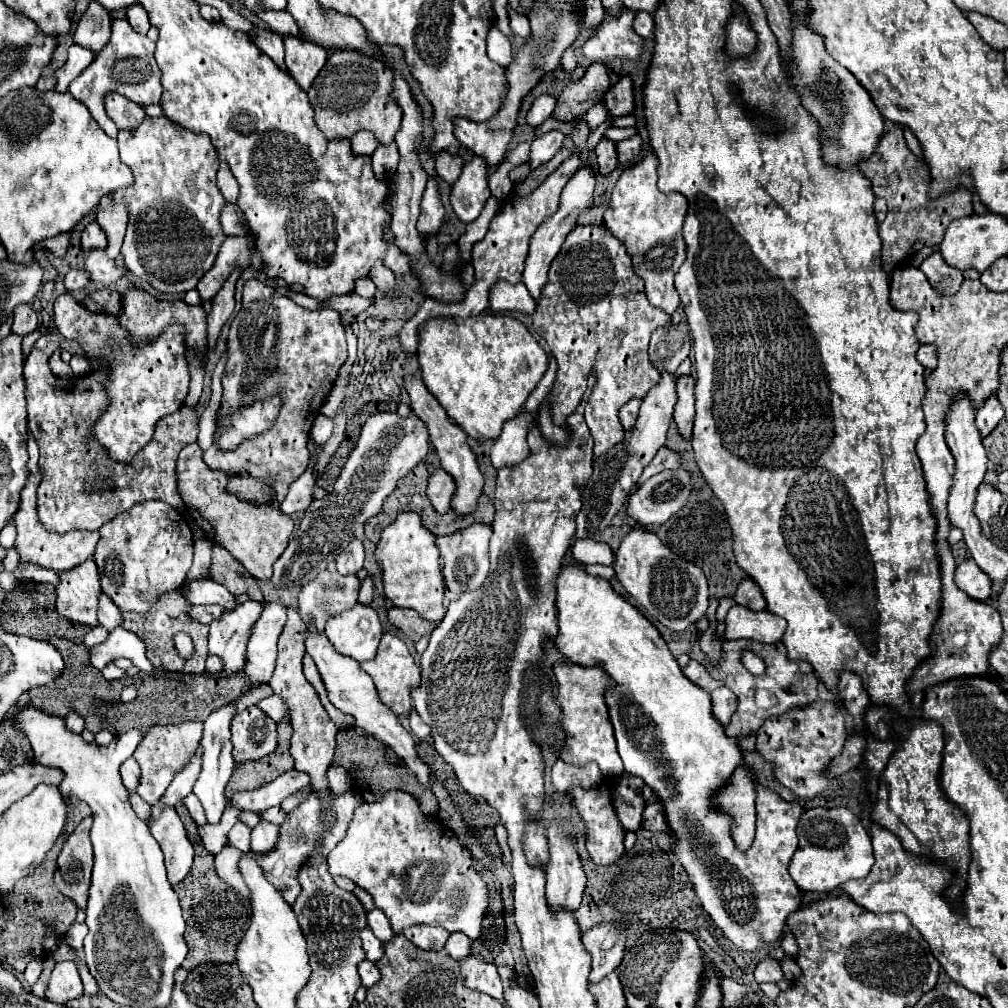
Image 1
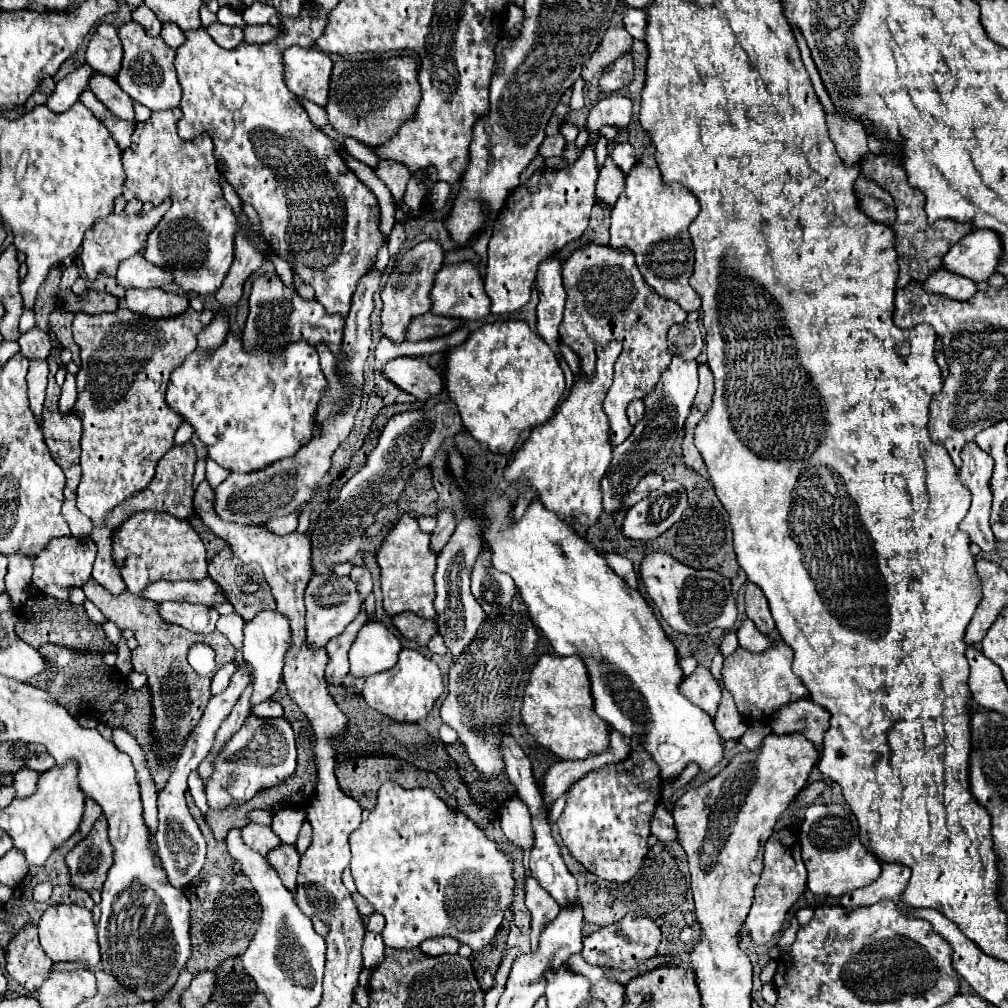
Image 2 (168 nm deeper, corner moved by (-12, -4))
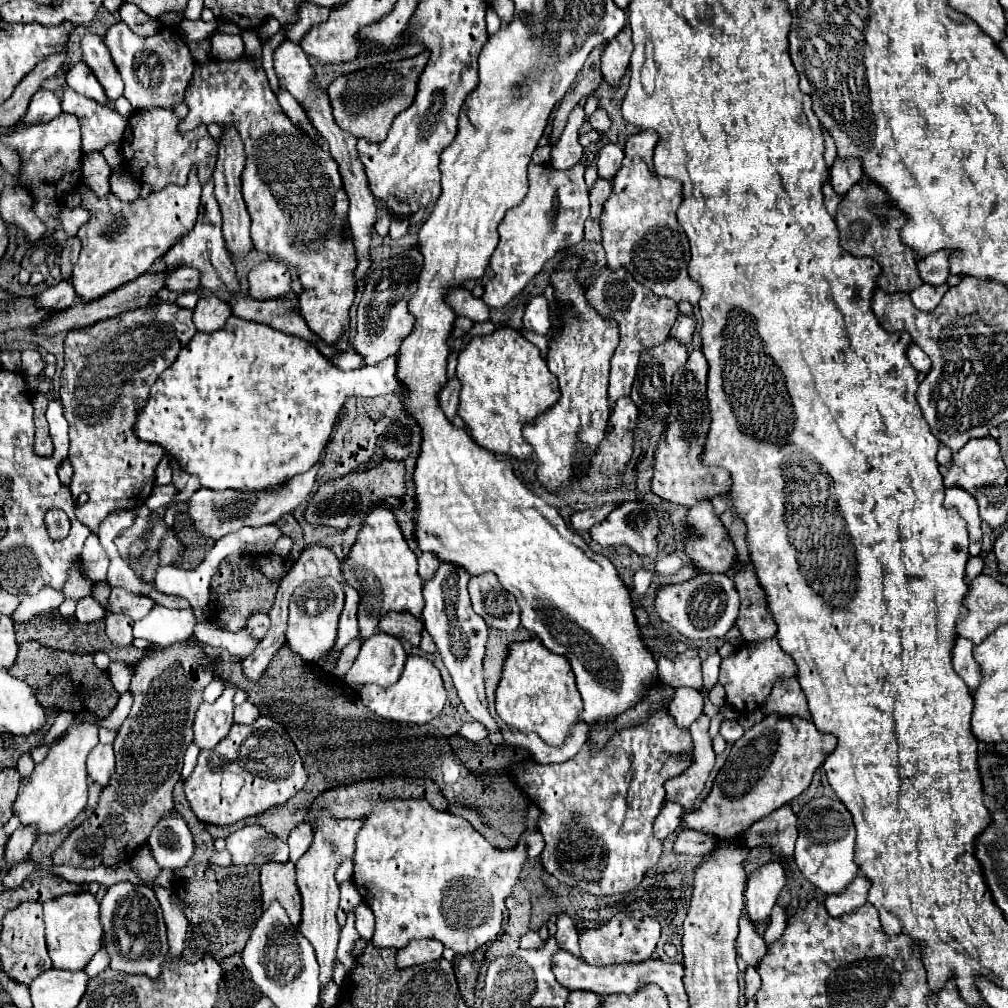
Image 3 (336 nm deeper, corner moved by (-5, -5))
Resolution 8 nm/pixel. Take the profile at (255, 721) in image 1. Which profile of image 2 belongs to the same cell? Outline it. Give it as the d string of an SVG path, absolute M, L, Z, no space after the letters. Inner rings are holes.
M250 715L246 719L244 727L240 727L240 731L236 731L232 735L232 739L222 747L220 755L216 755L212 779L208 779L208 783L206 783L208 805L212 809L240 807L246 801L250 801L254 795L258 795L260 791L270 789L270 787L278 787L280 783L290 779L294 775L294 771L296 771L296 743L294 743L294 731L292 731L290 723L284 717L280 717L280 719L260 719L260 717Z

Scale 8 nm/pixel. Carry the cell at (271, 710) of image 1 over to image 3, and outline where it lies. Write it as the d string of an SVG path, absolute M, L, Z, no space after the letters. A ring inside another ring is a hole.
M243 702L241 706L235 708L235 722L237 724L253 724L253 720L259 718L259 708L251 702Z

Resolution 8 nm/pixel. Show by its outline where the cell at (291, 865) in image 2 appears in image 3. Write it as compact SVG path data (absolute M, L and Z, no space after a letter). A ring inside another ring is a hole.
M267 862L261 866L261 892L263 908L277 900L289 914L293 926L297 928L301 920L301 898L295 884L293 862Z

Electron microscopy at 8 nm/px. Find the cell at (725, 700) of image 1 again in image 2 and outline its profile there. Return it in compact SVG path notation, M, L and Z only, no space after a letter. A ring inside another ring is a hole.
M728 691L722 693L722 701L714 719L714 727L718 735L728 741L728 739L740 739L746 731L746 719L738 713L736 703Z

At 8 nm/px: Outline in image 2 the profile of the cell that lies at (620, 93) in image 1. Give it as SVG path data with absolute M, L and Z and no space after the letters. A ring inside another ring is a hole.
M610 95L590 109L586 127L588 131L598 131L602 125L624 129L628 127L630 119L632 119L632 101L620 95Z

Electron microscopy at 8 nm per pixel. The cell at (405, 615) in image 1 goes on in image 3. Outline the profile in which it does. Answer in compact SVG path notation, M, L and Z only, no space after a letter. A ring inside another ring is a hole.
M387 612L381 620L379 620L379 630L397 638L403 638L407 642L411 642L411 646L419 646L421 640L421 632L423 632L423 622L415 616L411 616L409 612L399 614L399 612Z

